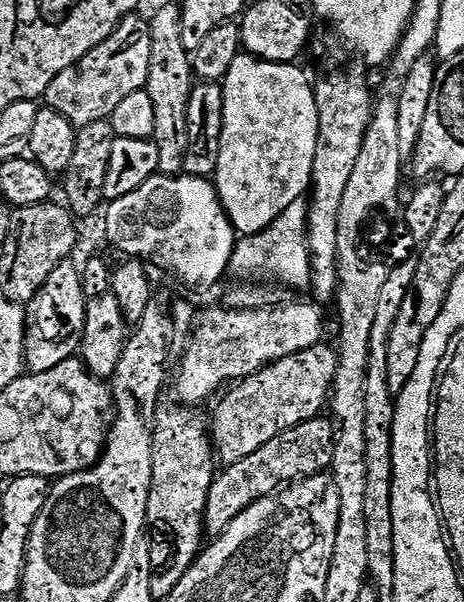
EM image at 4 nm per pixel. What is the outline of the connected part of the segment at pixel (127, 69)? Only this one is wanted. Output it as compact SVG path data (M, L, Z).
M127 17L109 37L86 54L82 62L64 69L48 85L44 103L49 110L62 115L75 129L81 129L111 118L120 101L145 88L148 65L152 57L150 29L147 20Z

